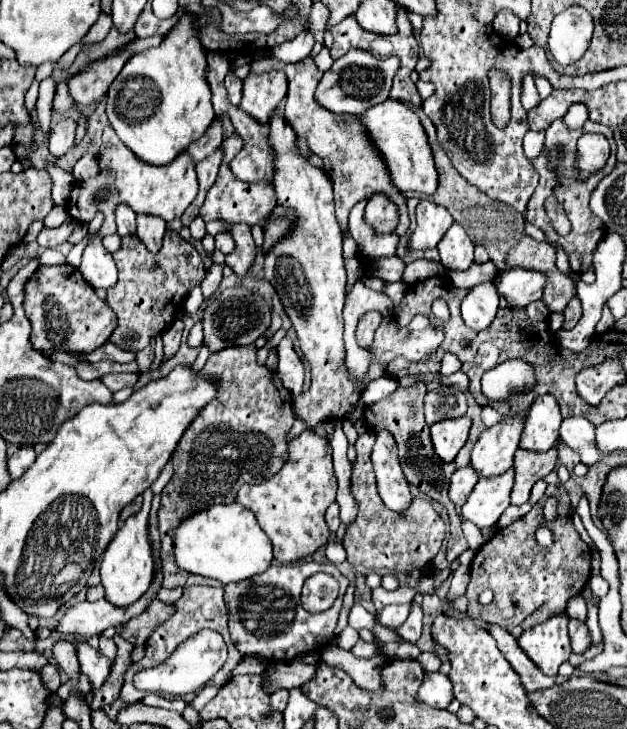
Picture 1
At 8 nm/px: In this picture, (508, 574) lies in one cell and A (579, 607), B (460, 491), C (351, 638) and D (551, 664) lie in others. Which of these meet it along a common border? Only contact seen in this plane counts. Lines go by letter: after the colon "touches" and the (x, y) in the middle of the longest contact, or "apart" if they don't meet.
A: touches (570, 599)
B: apart
C: apart
D: touches (542, 622)

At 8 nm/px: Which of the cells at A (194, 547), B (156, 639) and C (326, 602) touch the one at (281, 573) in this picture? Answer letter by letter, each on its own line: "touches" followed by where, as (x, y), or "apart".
A: touches (250, 576)
B: touches (228, 623)
C: touches (333, 601)

